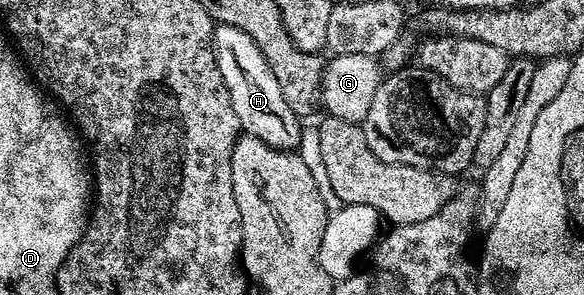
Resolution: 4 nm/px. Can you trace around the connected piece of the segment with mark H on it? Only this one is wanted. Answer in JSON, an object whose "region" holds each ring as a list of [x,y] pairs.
{"region":[[[216,25],[212,30],[212,50],[241,130],[275,149],[299,150],[301,118],[286,107],[286,99],[282,99],[282,91],[278,88],[278,79],[274,79],[274,71],[270,71],[266,59],[262,59],[258,43],[254,43],[246,31],[238,31],[238,27]]]}

